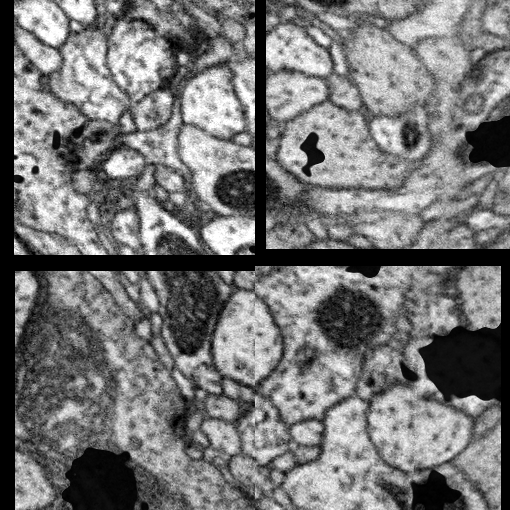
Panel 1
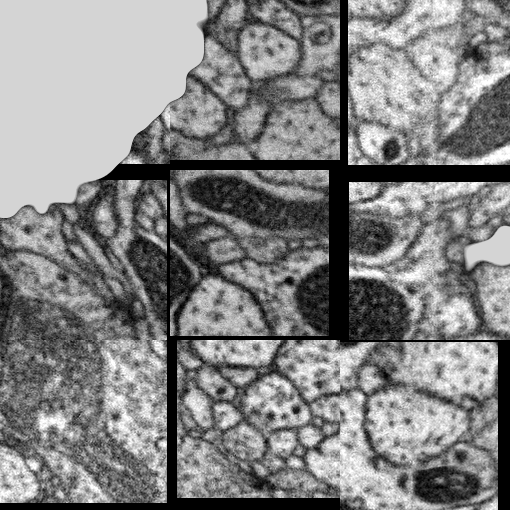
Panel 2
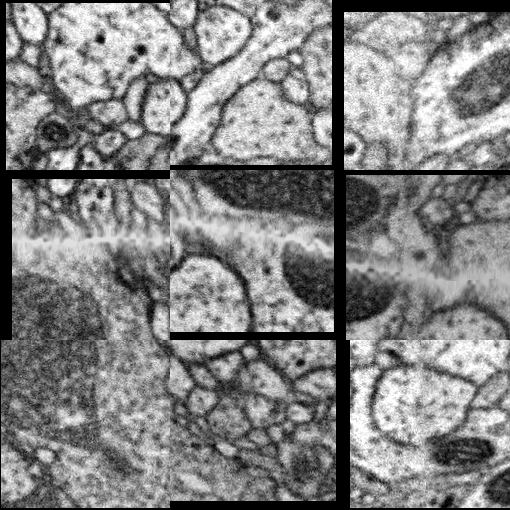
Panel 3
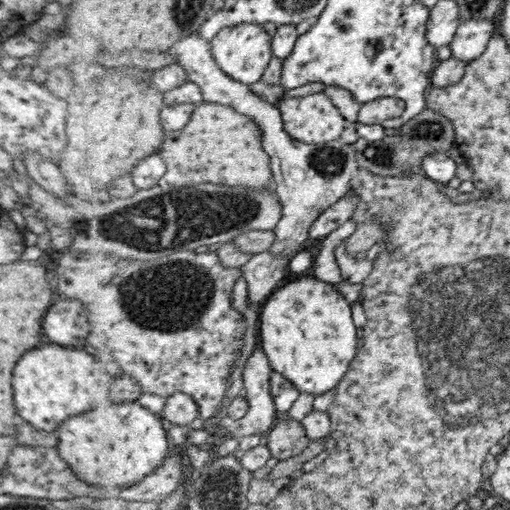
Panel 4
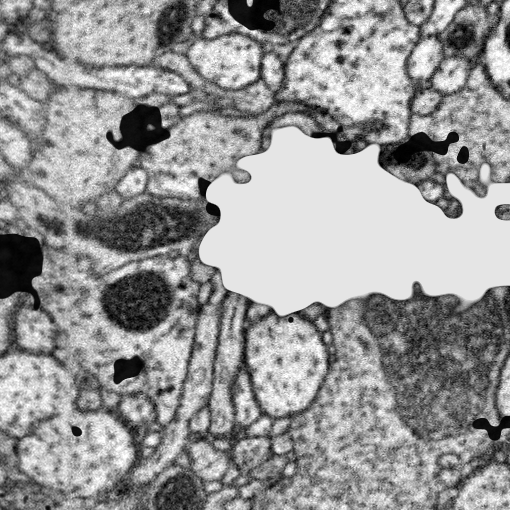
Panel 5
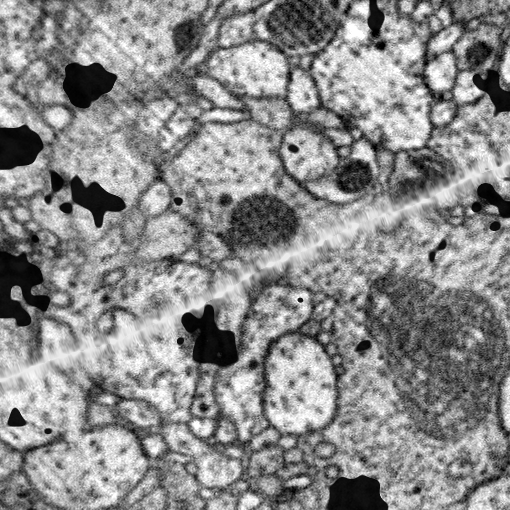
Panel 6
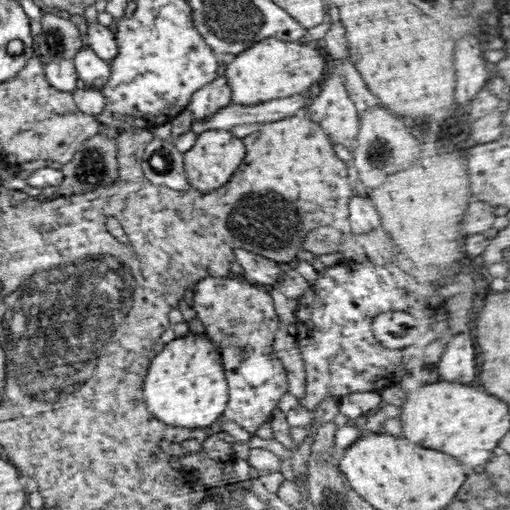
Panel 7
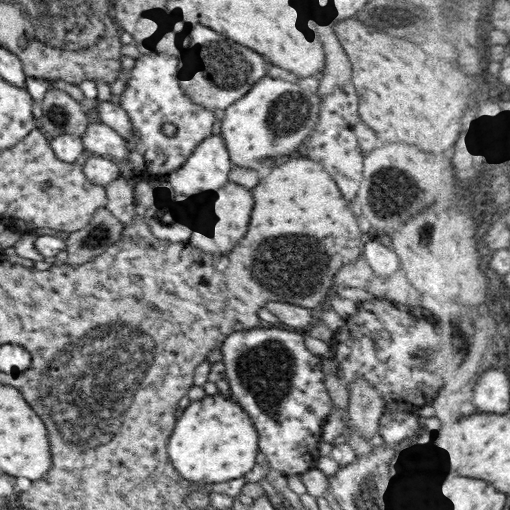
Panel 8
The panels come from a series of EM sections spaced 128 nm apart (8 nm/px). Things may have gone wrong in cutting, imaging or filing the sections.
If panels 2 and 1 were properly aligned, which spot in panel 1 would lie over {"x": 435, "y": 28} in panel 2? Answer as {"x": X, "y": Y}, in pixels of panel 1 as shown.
{"x": 452, "y": 35}

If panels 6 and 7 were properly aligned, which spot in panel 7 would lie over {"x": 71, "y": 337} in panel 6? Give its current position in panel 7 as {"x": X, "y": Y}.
{"x": 439, "y": 341}

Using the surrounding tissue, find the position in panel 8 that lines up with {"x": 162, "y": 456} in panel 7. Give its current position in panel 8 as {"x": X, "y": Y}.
{"x": 204, "y": 506}

